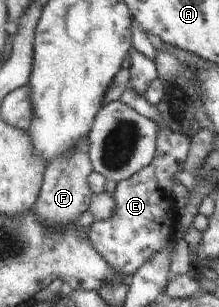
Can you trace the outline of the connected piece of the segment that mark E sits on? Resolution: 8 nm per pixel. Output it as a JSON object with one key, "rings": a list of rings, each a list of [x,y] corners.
{"rings":[[[159,127],[152,163],[116,185],[112,195],[114,213],[106,220],[94,220],[89,227],[87,237],[94,251],[122,275],[134,276],[152,255],[168,245],[174,234],[179,211],[172,197],[172,189],[178,183],[174,175],[184,169],[188,149],[189,137]]]}

